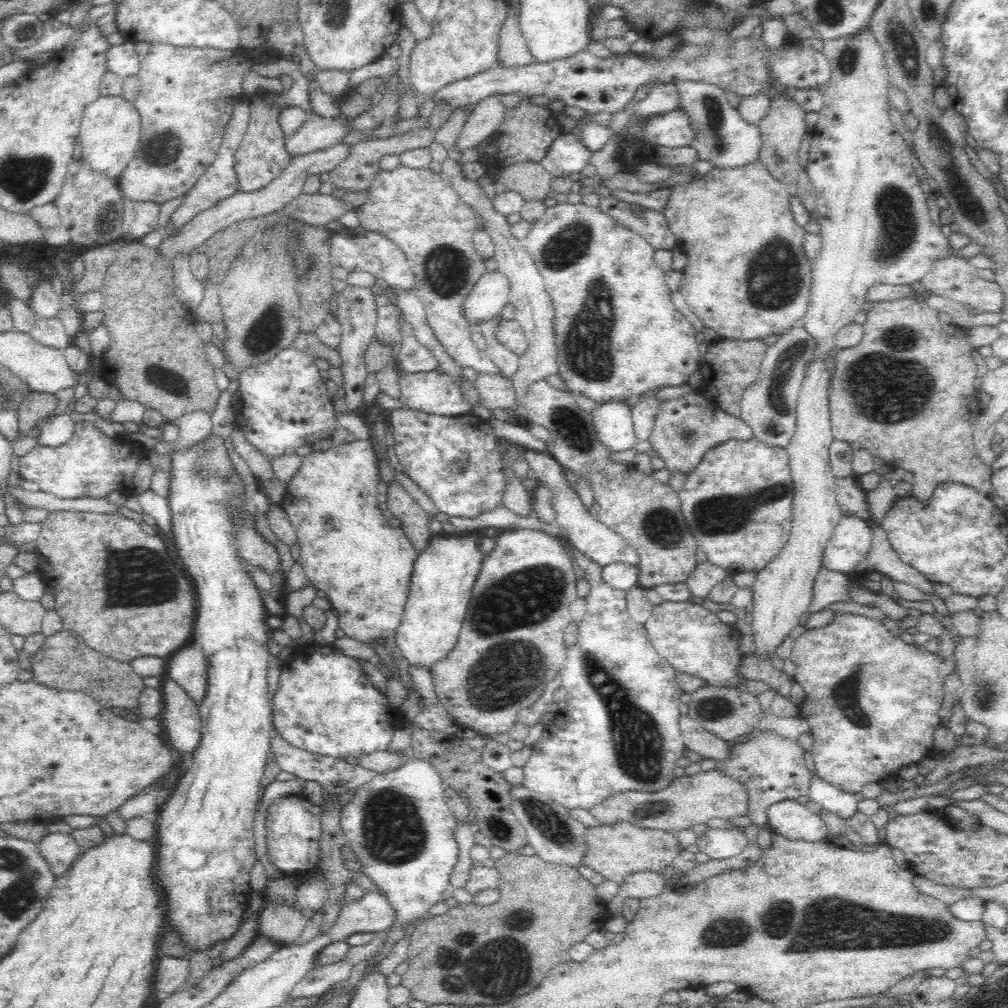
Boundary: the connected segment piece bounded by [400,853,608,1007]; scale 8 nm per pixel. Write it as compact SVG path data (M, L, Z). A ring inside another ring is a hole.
M510 853L501 859L498 859L493 862L500 872L500 884L498 889L501 892L500 900L496 901L495 904L490 904L487 906L481 905L472 905L467 907L465 904L458 904L454 908L449 908L446 914L442 916L433 916L431 915L426 922L422 922L414 934L412 934L412 940L410 940L410 948L408 950L408 955L406 961L409 964L408 972L401 976L402 980L400 982L401 986L408 988L410 991L410 996L414 1000L420 1000L424 1002L427 1006L435 1004L457 1004L457 1005L466 1005L468 1006L492 1006L499 1005L512 1000L512 996L520 996L528 994L532 990L536 990L544 978L548 976L548 972L560 964L564 964L565 961L569 961L569 951L573 945L576 945L578 942L585 942L587 935L589 935L592 930L584 930L584 926L588 926L588 920L582 920L582 926L580 926L580 910L592 910L592 918L594 918L594 926L600 922L600 919L596 918L596 914L600 910L604 910L604 906L607 906L608 903L599 898L598 893L596 893L596 885L588 882L576 868L569 867L568 865L563 864L550 864L544 862L538 855L516 855L516 853Z

